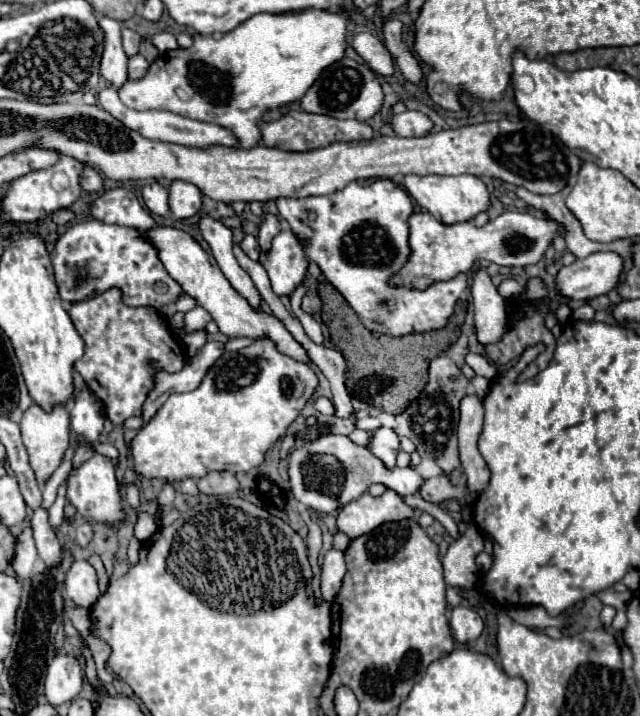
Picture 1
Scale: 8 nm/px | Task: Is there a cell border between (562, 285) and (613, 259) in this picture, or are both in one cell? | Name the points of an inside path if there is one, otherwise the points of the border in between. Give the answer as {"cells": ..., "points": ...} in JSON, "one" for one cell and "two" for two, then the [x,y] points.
{"cells":"one","points":[[598,278]]}

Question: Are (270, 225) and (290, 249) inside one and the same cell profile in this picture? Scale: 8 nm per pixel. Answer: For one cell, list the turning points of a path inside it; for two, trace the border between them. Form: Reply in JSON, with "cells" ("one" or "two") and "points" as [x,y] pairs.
{"cells":"two","points":[[261,251],[267,252],[271,248],[272,240],[284,229],[284,226]]}

